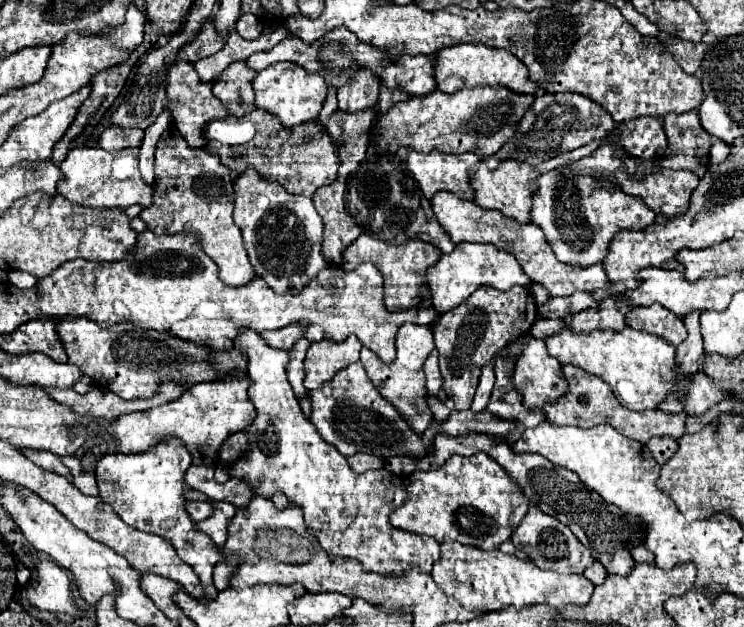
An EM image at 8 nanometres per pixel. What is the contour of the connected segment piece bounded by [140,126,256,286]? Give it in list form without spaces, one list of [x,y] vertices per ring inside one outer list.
[[[170,126],[156,146],[156,188],[154,204],[142,208],[140,218],[156,234],[184,234],[190,232],[198,238],[204,252],[218,264],[220,280],[230,286],[242,286],[254,280],[256,272],[246,256],[240,228],[232,222],[234,186],[230,170],[220,164],[218,156],[198,148],[188,148],[180,132]]]

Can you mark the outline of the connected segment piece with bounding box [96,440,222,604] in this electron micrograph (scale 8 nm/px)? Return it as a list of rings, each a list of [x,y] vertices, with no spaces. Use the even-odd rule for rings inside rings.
[[[166,440],[142,454],[106,454],[96,466],[96,480],[100,498],[110,504],[126,524],[138,530],[150,530],[174,544],[178,556],[198,574],[205,592],[205,597],[198,601],[207,604],[218,594],[213,584],[212,568],[222,560],[222,552],[206,532],[196,528],[196,522],[186,512],[188,500],[184,494],[190,486],[184,484],[184,474],[190,464],[192,458],[188,450],[178,440]]]

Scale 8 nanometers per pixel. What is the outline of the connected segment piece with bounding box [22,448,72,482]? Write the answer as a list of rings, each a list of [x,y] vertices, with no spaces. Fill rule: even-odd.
[[[22,448],[22,454],[28,456],[28,460],[32,460],[36,466],[48,470],[48,472],[56,472],[56,474],[62,474],[66,476],[70,482],[72,482],[72,476],[70,476],[70,470],[62,464],[62,460],[58,456],[54,456],[52,452],[46,452],[46,450],[30,450],[30,448]]]

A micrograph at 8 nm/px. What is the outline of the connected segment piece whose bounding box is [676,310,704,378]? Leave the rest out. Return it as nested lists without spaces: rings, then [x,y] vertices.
[[[694,310],[688,316],[684,316],[684,326],[688,330],[688,338],[676,350],[678,352],[678,364],[680,364],[678,368],[680,368],[682,378],[686,378],[698,370],[698,358],[704,354],[700,324],[698,324],[700,314],[702,314],[700,310]]]

